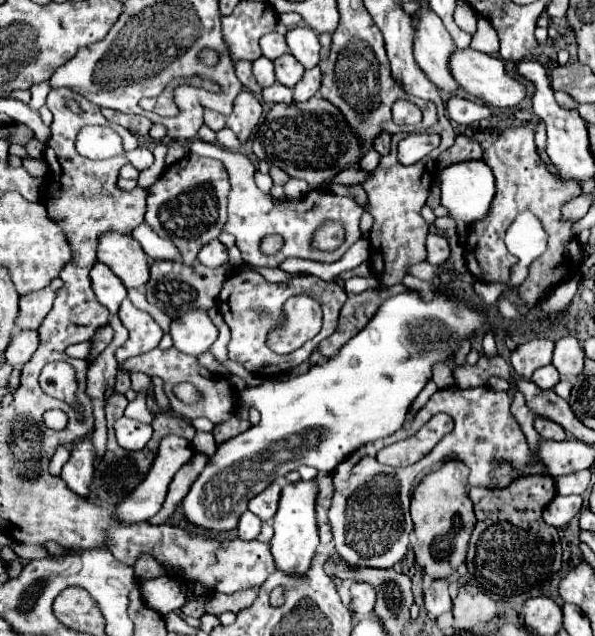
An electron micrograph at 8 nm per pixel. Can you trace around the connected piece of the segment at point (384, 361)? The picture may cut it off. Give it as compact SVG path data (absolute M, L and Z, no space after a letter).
M406 291L388 297L366 329L348 341L336 357L310 367L310 371L304 375L248 387L242 391L242 403L250 403L250 407L260 411L260 423L218 445L216 453L210 457L208 465L196 483L192 483L188 495L182 501L186 521L204 531L236 531L236 523L248 509L248 501L256 493L270 487L276 477L284 477L302 465L316 467L318 471L332 471L358 447L392 435L402 427L412 401L432 377L432 363L454 355L460 339L470 339L472 333L482 327L490 329L490 319L486 313L472 311L464 303L456 303L444 293L438 293L432 301L424 301L416 291Z

